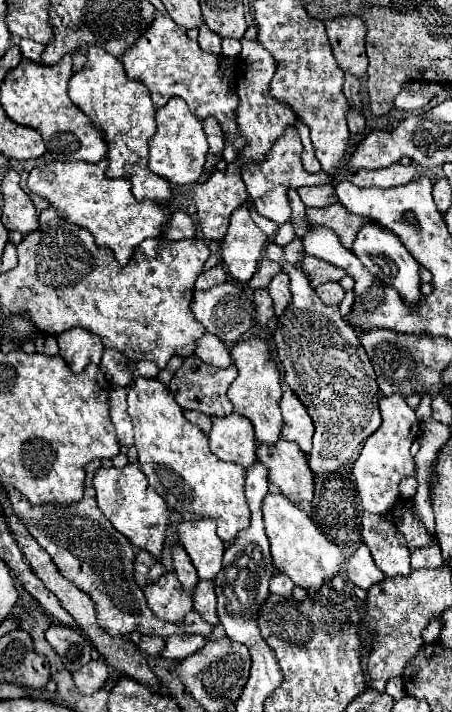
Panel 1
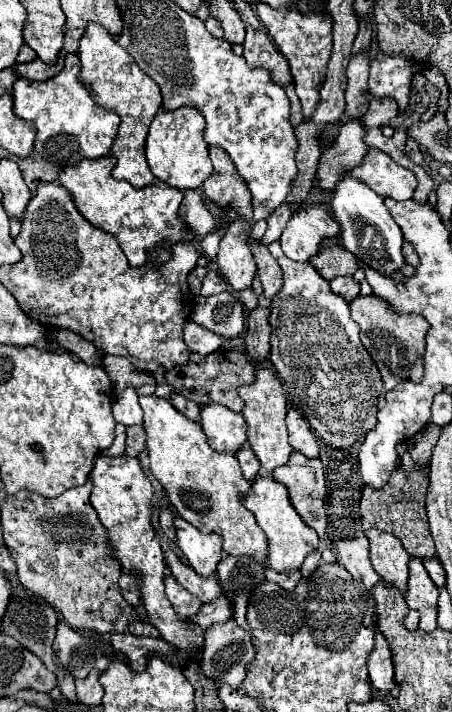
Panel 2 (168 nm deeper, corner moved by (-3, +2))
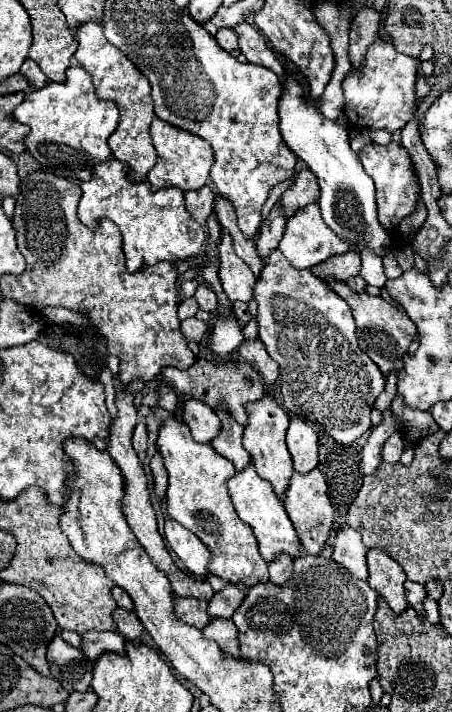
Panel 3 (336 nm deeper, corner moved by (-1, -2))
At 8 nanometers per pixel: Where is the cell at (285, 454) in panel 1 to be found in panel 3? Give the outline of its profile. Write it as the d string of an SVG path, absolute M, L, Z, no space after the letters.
M317 468L311 470L309 474L293 472L293 478L291 478L289 488L285 492L285 498L283 498L283 504L285 504L289 520L293 522L307 554L321 554L321 550L329 538L331 526L333 526L333 514L335 514L331 500L329 500L329 494L327 494L327 482L325 482L323 474Z

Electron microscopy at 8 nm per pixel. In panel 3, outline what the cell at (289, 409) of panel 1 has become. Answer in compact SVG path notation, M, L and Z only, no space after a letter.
M291 418L287 430L287 448L291 452L295 472L307 474L317 466L317 434L299 418Z

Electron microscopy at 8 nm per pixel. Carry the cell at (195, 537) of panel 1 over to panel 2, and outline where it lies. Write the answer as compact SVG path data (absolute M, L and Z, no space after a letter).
M175 518L173 526L177 530L177 544L195 572L201 576L215 576L215 568L223 556L221 536L217 536L215 532L203 534L181 518Z

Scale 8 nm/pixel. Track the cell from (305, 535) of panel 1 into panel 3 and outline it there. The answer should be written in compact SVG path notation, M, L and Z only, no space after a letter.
M247 464L245 470L231 476L227 480L227 486L229 486L229 494L231 494L231 500L233 500L233 506L239 514L239 518L251 526L251 530L257 538L259 552L261 552L263 560L271 562L273 556L279 552L285 552L291 558L297 558L299 556L299 536L285 512L281 500L275 496L271 484L267 480L263 480L261 476L257 476L253 464Z

